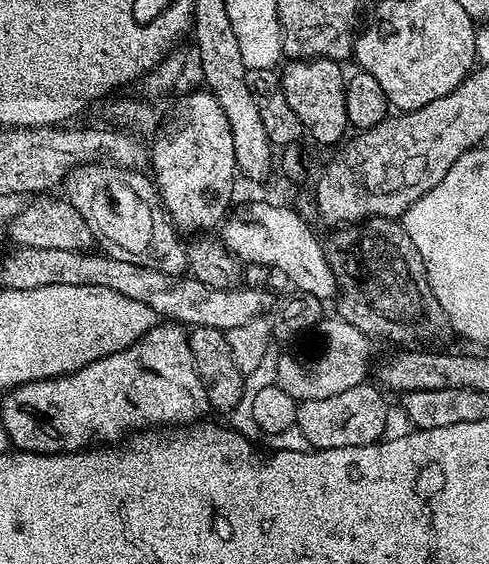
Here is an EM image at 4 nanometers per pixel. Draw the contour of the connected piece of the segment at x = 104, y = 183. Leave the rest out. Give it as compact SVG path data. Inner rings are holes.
M110 163L78 165L66 176L63 182L64 189L66 200L79 211L93 233L100 240L102 238L115 246L109 251L114 259L143 264L144 267L167 272L169 275L182 274L188 268L186 244L179 241L180 234L167 216L154 180L146 172Z

